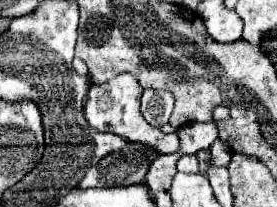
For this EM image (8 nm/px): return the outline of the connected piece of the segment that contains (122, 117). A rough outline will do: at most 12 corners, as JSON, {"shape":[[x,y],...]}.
{"shape":[[131,74],[93,84],[83,108],[97,132],[177,152],[139,112],[141,84]]}

